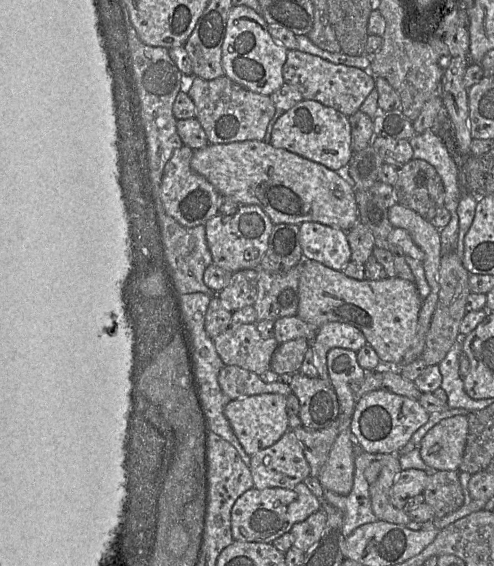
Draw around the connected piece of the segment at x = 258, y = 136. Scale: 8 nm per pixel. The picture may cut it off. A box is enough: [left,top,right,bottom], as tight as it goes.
[188,74,276,143]

